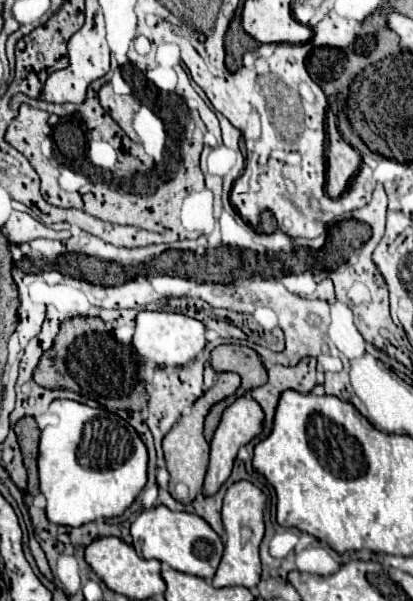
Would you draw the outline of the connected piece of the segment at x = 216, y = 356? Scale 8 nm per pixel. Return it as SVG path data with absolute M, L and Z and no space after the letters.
M221 344L211 352L211 366L215 372L237 372L241 376L241 390L249 392L267 382L267 370L261 356L241 344Z

